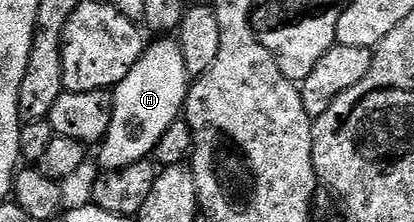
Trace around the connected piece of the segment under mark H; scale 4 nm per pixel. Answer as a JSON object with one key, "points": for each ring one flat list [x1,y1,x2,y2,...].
{"points":[[159,38,156,44,148,43,143,49,143,57,138,60,133,66,133,70,129,70,129,74,125,74,125,78,113,89,113,99,111,105,113,106,113,118,109,122,109,130,105,134,105,138,98,145,99,151,99,164,103,172,116,172,125,166,133,166,133,162,138,160,148,159,154,153,157,142,161,142,161,134,165,134,165,130,169,130,169,126,173,126,173,122,180,119,181,113,184,111,187,103,187,89,189,87,189,77,185,70,184,59,181,58,181,46,178,39,175,38]]}

